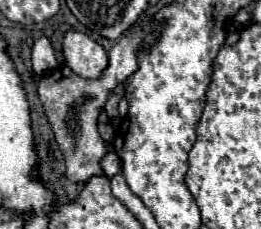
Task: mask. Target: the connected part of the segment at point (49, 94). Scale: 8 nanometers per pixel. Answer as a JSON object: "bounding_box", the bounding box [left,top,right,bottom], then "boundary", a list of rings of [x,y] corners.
{"bounding_box":[39,23,155,183],"boundary":[[[141,23],[133,27],[129,35],[123,35],[115,47],[109,51],[109,65],[103,71],[101,79],[83,79],[77,73],[73,73],[69,67],[59,67],[51,71],[49,75],[41,77],[39,81],[39,99],[45,105],[45,113],[49,117],[51,129],[55,133],[55,141],[59,143],[63,155],[65,155],[65,165],[67,165],[67,179],[73,183],[85,183],[91,175],[101,175],[99,159],[111,151],[111,147],[101,139],[97,131],[97,115],[103,109],[107,95],[111,93],[113,87],[123,83],[127,75],[135,73],[137,59],[135,51],[143,47],[143,39],[151,39],[151,31],[155,29],[153,23]]]}

